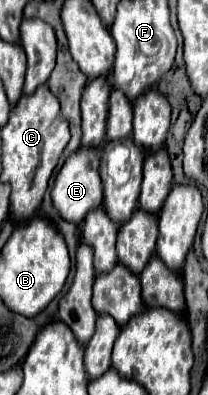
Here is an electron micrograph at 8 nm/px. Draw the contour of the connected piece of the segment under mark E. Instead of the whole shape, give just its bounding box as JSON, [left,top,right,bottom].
[52,147,102,223]

